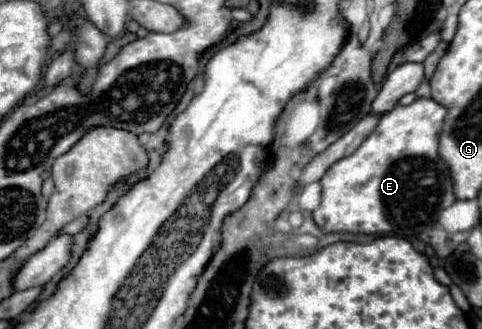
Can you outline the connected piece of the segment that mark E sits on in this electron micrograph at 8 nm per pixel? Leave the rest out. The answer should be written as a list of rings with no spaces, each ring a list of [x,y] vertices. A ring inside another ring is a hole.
[[[416,98],[408,106],[396,106],[384,114],[374,132],[352,152],[338,160],[322,176],[322,202],[312,212],[314,224],[326,232],[354,232],[354,234],[394,234],[402,238],[416,238],[420,232],[436,224],[438,214],[448,208],[456,198],[452,194],[452,182],[448,168],[438,156],[438,136],[444,122],[444,106],[432,98]]]

